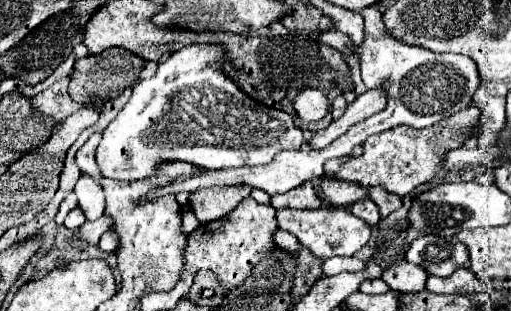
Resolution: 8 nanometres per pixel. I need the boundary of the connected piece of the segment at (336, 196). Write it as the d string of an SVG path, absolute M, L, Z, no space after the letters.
M330 176L322 178L320 192L324 200L328 200L332 206L350 206L368 198L368 190L360 188L360 184L352 184L348 180L330 178Z

